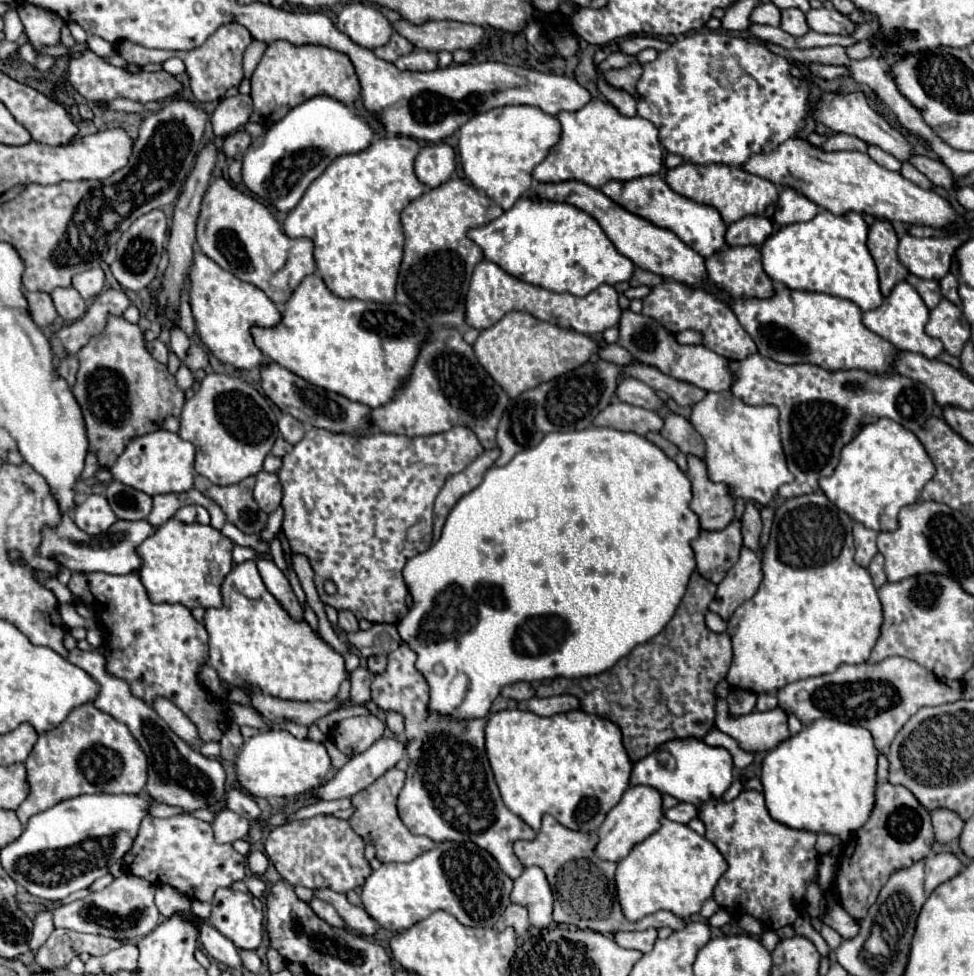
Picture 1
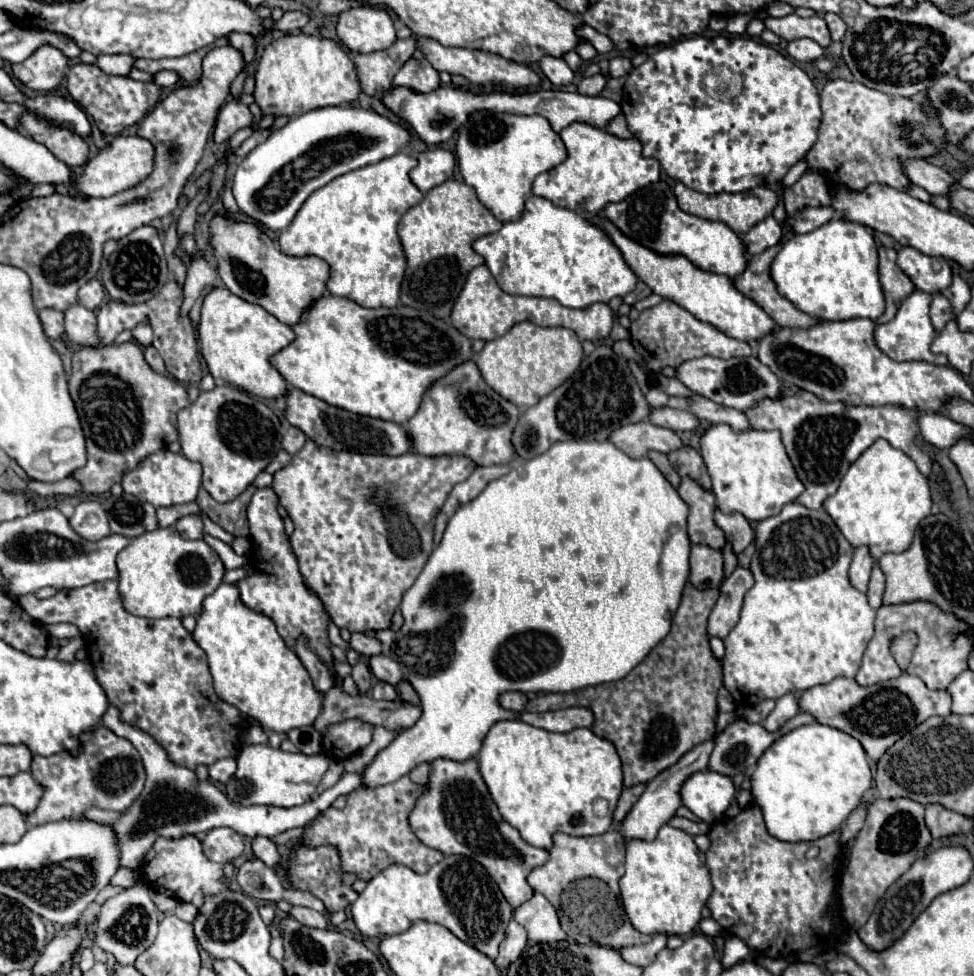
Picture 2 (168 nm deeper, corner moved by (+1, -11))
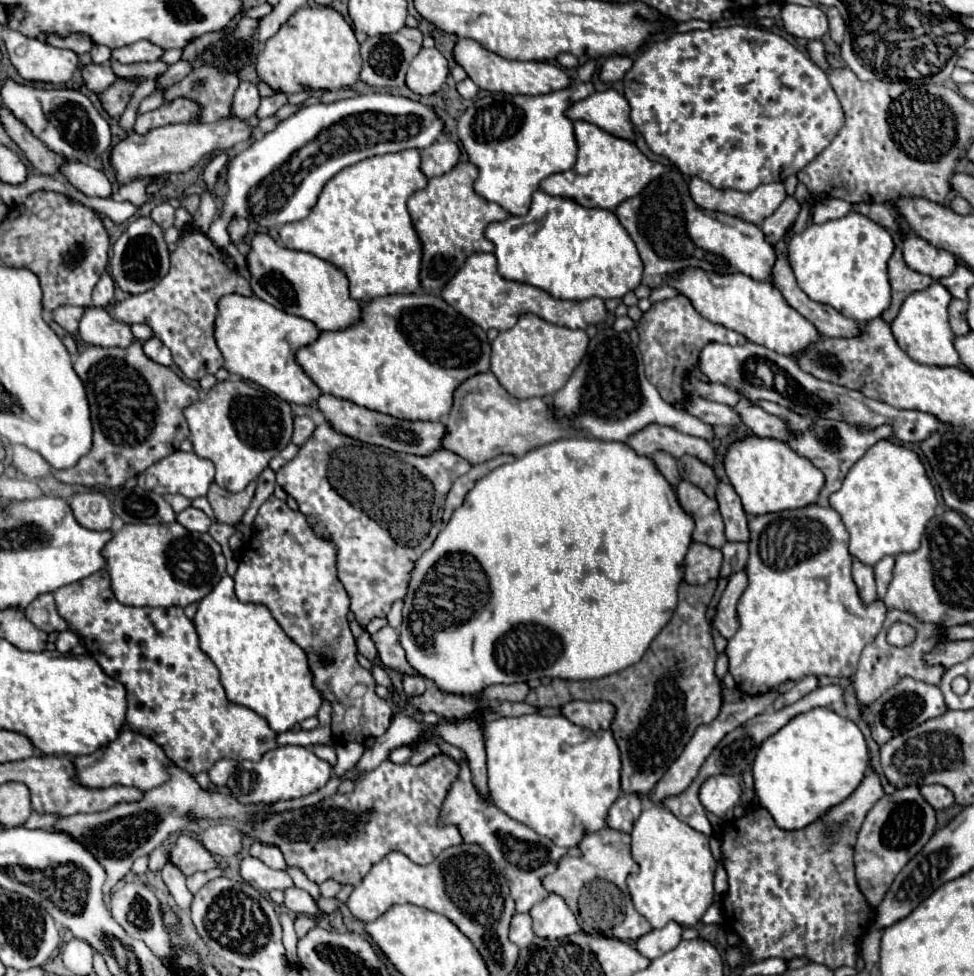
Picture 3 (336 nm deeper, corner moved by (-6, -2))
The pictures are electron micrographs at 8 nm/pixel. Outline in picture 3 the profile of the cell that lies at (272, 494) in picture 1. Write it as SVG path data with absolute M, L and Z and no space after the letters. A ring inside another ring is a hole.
M275 495L261 505L253 529L233 575L237 599L265 605L293 643L305 651L313 685L333 707L331 731L337 741L365 743L369 737L383 735L393 719L393 709L377 697L371 671L357 663L359 651L347 621L349 597L337 577L337 547L329 537L317 535L301 511L293 511ZM357 683L367 685L363 697L351 695Z

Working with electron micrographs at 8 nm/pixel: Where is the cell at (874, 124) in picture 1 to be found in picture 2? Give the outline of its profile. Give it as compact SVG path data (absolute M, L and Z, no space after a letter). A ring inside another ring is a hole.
M902 160L902 172L912 184L922 186L930 194L948 194L948 186L956 182L946 170L930 164L928 160Z

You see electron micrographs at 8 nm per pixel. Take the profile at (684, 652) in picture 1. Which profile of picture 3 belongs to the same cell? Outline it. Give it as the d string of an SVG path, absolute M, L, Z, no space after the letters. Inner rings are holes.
M717 579L707 581L705 585L679 585L679 603L673 611L669 623L661 629L661 633L653 639L647 653L631 667L613 673L603 679L595 681L563 681L553 679L549 685L541 685L529 691L527 703L535 707L563 707L569 701L583 699L583 701L609 701L615 705L617 715L611 725L615 741L621 751L621 791L623 793L637 793L639 797L649 797L665 775L667 767L681 755L683 747L695 733L695 729L703 723L711 723L721 709L721 687L715 675L715 659L717 651L711 637L711 625L705 617L707 607L715 595Z

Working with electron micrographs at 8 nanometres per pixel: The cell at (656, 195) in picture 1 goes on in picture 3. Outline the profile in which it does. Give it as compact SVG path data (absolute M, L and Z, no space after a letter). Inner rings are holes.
M675 169L651 181L637 197L623 201L615 215L633 237L645 265L643 285L663 287L669 277L685 269L703 269L719 275L743 273L755 281L771 281L777 259L775 247L767 243L761 227L739 217L705 211L689 195L687 181Z

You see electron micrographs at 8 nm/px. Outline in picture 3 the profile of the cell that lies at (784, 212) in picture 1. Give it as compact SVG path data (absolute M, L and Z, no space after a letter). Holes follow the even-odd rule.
M823 199L817 201L813 207L813 223L825 223L831 219L839 219L845 217L847 213L851 213L853 205L841 199Z

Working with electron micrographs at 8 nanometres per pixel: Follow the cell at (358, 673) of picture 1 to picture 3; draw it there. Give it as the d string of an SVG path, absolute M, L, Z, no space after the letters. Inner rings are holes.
M363 631L363 633L359 635L359 639L357 639L357 647L359 647L359 653L361 653L363 657L367 657L367 659L371 659L371 661L377 657L375 643L373 643L373 639L371 639L371 635L369 635L367 631Z

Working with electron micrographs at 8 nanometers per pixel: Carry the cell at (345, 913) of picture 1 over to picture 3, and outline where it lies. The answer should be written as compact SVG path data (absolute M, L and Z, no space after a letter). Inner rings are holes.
M245 857L239 865L239 875L245 883L249 883L255 889L271 891L271 889L289 889L293 887L293 879L285 871L277 871L267 867L263 861L255 857Z

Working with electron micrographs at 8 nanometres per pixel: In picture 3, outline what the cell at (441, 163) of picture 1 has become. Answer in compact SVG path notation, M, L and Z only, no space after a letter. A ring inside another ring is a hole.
M449 139L435 141L431 147L421 151L421 171L427 177L443 175L451 171L457 163L459 163L459 147Z

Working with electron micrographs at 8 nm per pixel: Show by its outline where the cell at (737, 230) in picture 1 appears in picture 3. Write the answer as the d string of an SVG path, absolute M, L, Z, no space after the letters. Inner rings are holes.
M787 197L781 203L781 207L771 217L767 217L763 221L761 229L763 229L763 233L771 245L775 245L787 233L787 229L795 223L797 213L799 213L799 203L795 201L795 197Z

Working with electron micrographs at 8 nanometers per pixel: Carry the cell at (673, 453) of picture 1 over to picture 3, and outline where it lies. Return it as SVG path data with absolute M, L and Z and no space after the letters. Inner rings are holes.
M663 451L653 453L651 459L653 459L657 471L659 471L659 473L669 481L669 485L675 489L677 483L681 481L681 479L679 479L679 471L677 471L677 461L675 461L669 453L663 453Z

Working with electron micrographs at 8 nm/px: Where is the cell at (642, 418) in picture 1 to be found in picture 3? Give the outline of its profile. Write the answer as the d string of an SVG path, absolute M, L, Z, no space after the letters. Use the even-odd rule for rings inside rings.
M649 425L643 431L629 437L627 445L637 455L645 455L645 457L651 457L655 451L665 451L665 453L673 455L675 459L679 459L683 455L693 455L699 461L707 463L709 467L713 467L713 463L715 463L715 449L705 439L683 435L683 433L675 431L673 427Z

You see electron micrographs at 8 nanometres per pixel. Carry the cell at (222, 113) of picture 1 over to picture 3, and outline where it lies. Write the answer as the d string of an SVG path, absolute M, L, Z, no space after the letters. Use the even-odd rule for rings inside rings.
M243 81L233 97L233 115L237 115L239 119L251 119L257 109L259 109L259 91L257 85L251 81Z

